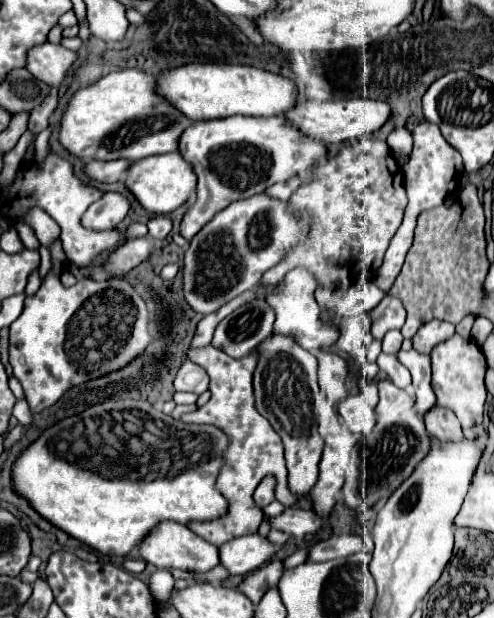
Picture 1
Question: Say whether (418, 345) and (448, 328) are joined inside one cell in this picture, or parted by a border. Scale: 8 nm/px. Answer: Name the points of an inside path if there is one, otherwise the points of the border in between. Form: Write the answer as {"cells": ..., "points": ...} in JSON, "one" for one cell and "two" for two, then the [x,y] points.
{"cells":"one","points":[[433,333]]}

